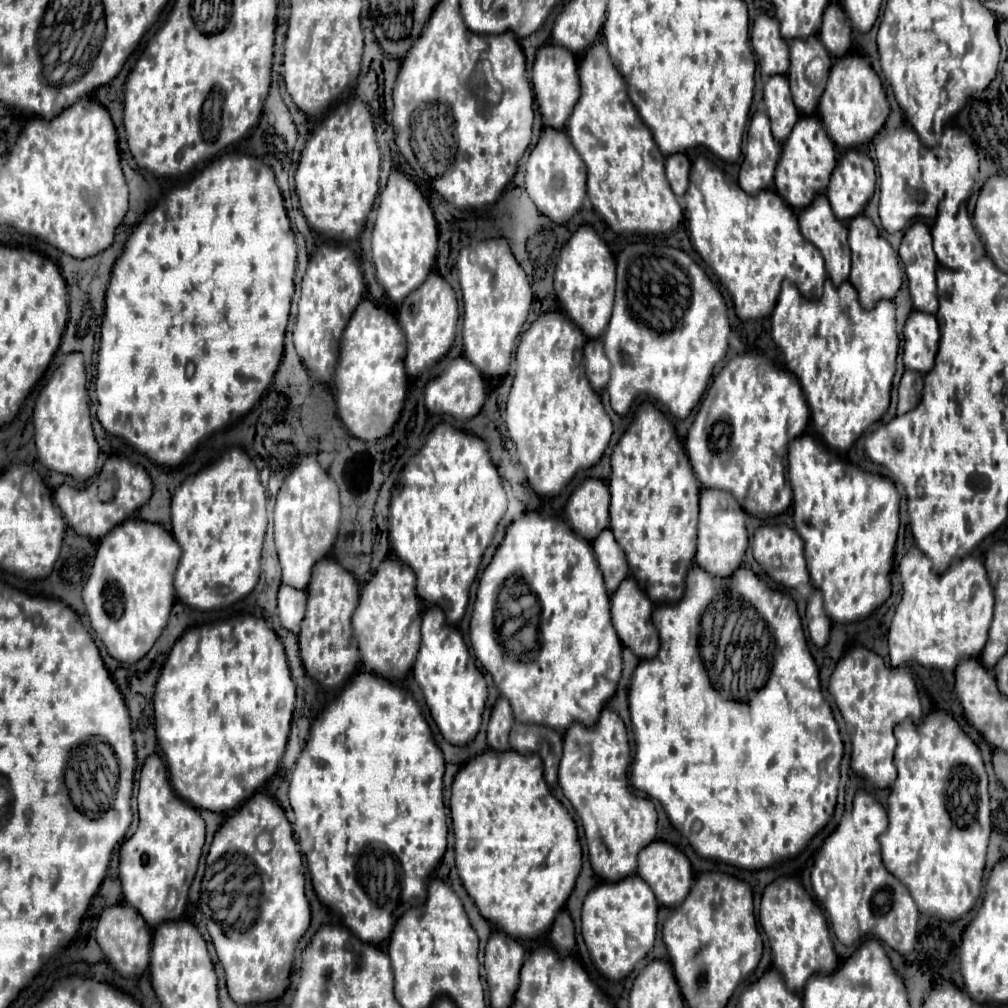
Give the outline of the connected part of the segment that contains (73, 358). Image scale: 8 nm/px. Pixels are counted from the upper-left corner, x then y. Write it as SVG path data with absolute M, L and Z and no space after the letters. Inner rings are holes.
M78 352L70 354L66 362L60 368L56 368L50 382L42 388L34 408L34 430L36 430L34 438L36 438L38 458L44 468L72 476L76 480L90 480L96 474L100 448L94 438L90 422L82 354Z

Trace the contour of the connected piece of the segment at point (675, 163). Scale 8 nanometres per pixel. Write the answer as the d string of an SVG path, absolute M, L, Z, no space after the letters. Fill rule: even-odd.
M676 154L666 158L666 176L670 180L670 186L678 198L686 194L688 188L688 176L690 176L690 160L686 154Z

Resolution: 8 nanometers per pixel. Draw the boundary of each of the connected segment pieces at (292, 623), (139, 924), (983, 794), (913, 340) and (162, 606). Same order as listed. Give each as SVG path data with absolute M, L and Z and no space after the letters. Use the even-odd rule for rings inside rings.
M282 584L278 592L278 618L286 630L298 634L300 620L304 618L304 608L306 608L306 592Z
M116 904L110 908L104 908L104 912L98 918L96 926L96 940L102 948L108 964L124 978L134 978L144 974L148 968L148 956L150 956L150 944L152 944L152 930L144 922L144 918L128 904Z
M932 712L920 724L906 720L894 728L896 754L894 764L898 778L888 798L888 830L880 836L882 862L912 894L920 914L940 916L946 922L956 922L968 914L980 898L984 876L986 846L992 832L992 812L988 798L988 774L982 764L980 750L962 732L958 722L946 712ZM950 784L958 784L958 792L948 792Z
M914 310L904 324L904 366L916 372L930 372L940 344L940 328L934 314Z
M126 520L97 545L92 574L82 590L82 600L94 632L102 638L108 654L122 664L142 660L168 624L174 598L174 572L180 546L158 524Z

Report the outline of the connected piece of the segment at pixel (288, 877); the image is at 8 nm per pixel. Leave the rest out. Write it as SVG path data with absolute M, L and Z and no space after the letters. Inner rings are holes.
M254 794L216 832L206 858L200 906L212 910L212 916L208 920L208 932L220 958L220 964L224 966L232 1000L242 1006L278 1000L290 986L290 976L294 970L294 952L300 938L310 926L310 906L304 896L302 856L294 840L292 826L284 810L270 796ZM262 832L268 832L272 838L272 848L266 854L258 852L256 848L256 838Z

